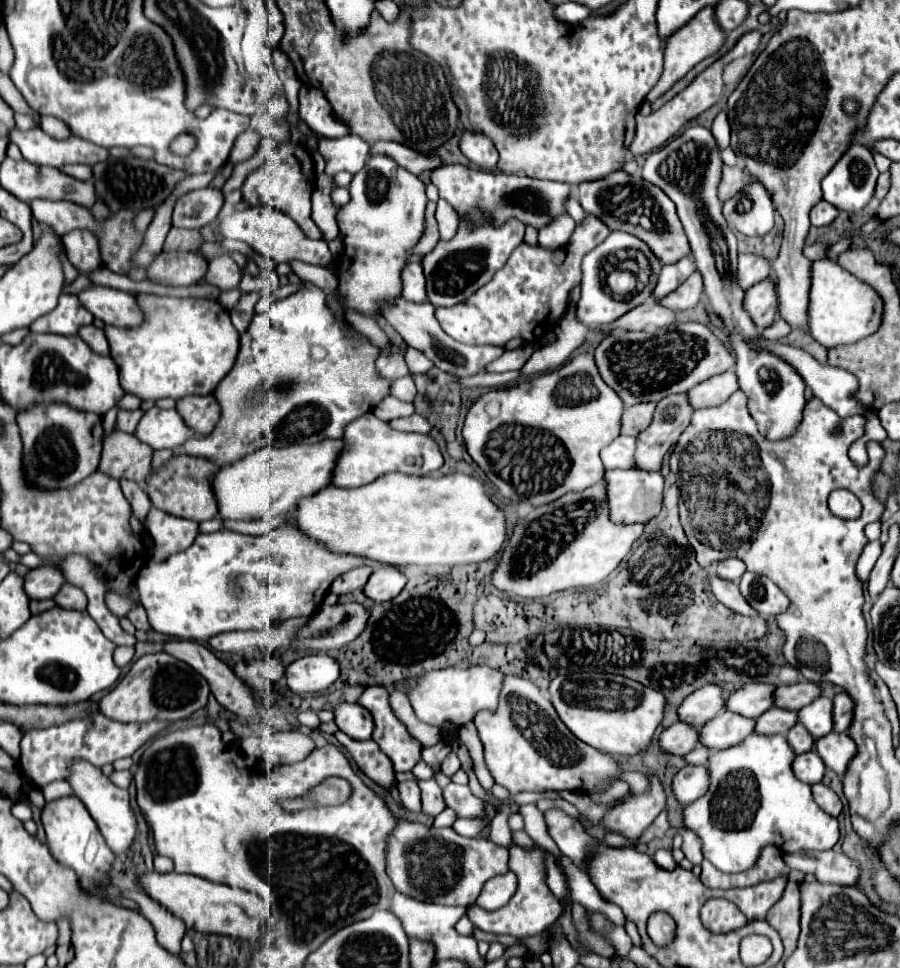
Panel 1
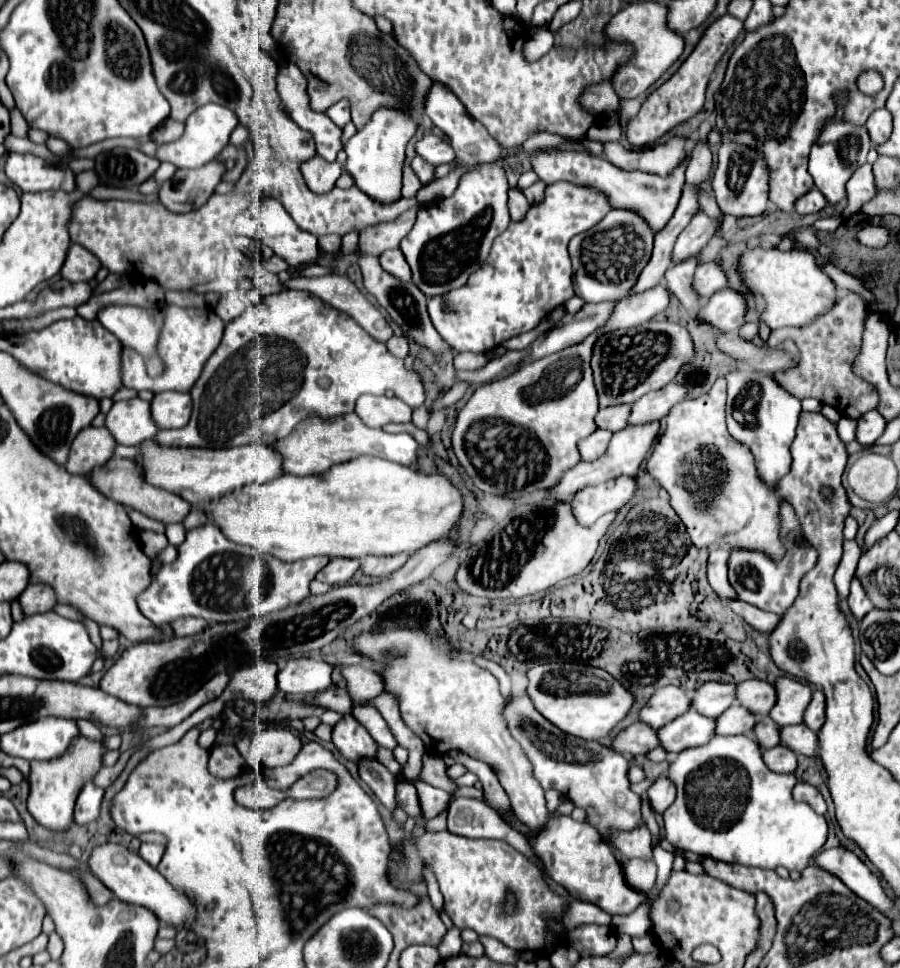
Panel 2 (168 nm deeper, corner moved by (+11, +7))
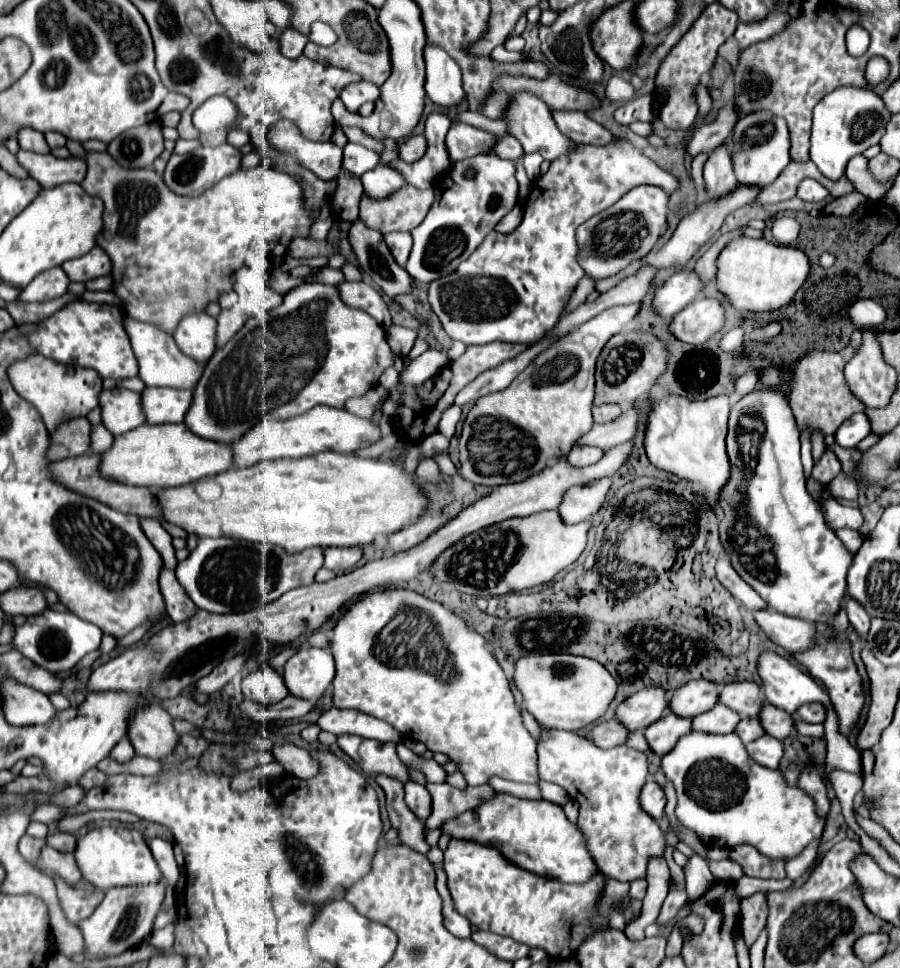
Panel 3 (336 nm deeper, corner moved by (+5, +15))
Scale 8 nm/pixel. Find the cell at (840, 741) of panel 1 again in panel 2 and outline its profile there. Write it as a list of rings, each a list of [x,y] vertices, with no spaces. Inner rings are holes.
[[[794,724],[794,726],[782,726],[780,728],[780,744],[788,746],[796,754],[804,754],[814,758],[818,750],[816,732],[810,732],[806,724]]]

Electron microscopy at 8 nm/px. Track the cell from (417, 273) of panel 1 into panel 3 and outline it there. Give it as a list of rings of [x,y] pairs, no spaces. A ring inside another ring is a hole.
[[[394,232],[394,234],[388,234],[386,236],[386,244],[392,252],[392,256],[396,258],[396,262],[404,268],[404,264],[408,262],[408,256],[410,256],[410,250],[412,250],[412,236],[406,232]]]

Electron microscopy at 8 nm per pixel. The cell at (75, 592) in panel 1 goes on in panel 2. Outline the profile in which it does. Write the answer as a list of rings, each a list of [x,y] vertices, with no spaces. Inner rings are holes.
[[[30,584],[18,598],[22,614],[32,616],[32,614],[42,614],[46,610],[52,610],[56,604],[56,594],[50,586],[46,584]]]

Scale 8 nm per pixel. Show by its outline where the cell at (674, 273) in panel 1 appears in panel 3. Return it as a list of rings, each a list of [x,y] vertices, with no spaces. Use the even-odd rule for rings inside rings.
[[[720,146],[710,154],[710,158],[704,166],[704,194],[706,196],[702,196],[700,200],[708,202],[708,200],[722,198],[722,196],[734,192],[736,184],[738,182],[732,172],[728,146]]]

